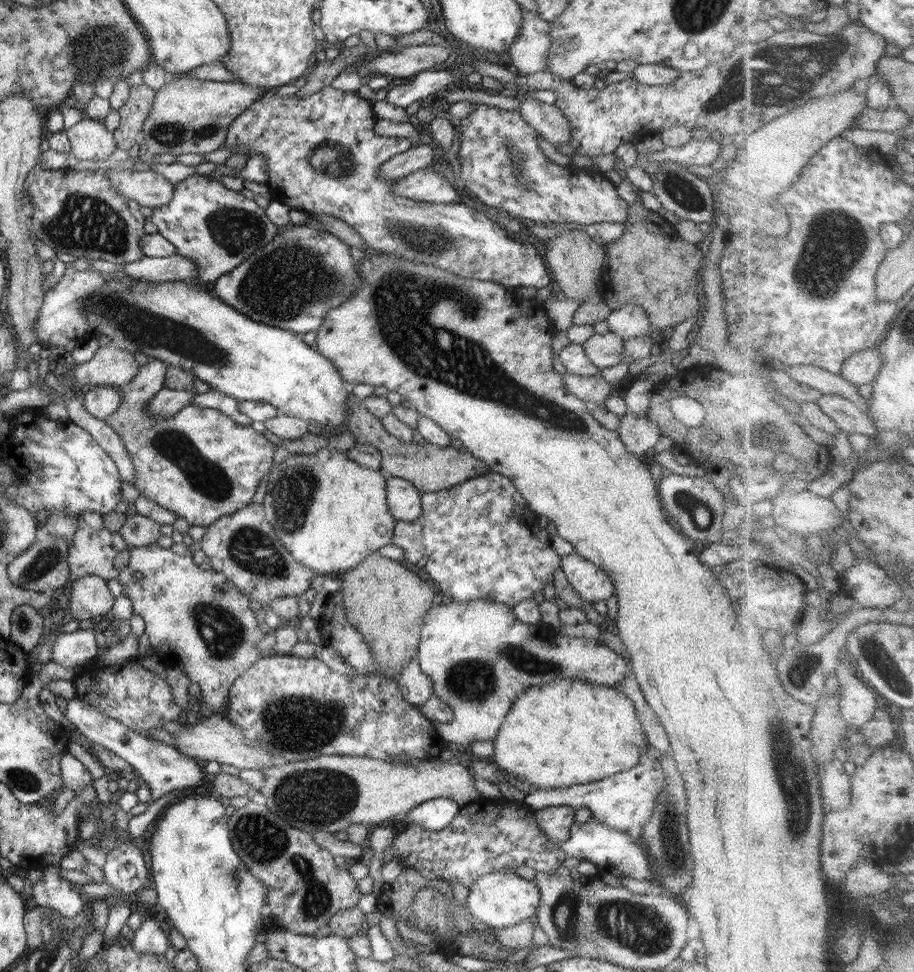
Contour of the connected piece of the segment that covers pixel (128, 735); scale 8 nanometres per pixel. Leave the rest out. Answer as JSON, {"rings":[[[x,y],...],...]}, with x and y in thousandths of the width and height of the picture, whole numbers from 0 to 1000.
{"rings":[[[81,717],[73,722],[69,735],[95,761],[121,772],[144,788],[153,803],[162,807],[165,811],[166,824],[188,815],[188,813],[216,811],[223,807],[223,798],[226,797],[224,786],[195,774],[188,766],[151,755],[148,751],[116,737],[105,727],[88,720],[85,717]]]}

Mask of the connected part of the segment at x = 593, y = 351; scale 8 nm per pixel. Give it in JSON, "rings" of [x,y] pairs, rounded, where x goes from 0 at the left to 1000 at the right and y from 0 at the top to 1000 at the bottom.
{"rings":[[[670,341],[663,344],[650,343],[638,354],[646,372],[656,379],[667,379],[682,372],[683,350]]]}

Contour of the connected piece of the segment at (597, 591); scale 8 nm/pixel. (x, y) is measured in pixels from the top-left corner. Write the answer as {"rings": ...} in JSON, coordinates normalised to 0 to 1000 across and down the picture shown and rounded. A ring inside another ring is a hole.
{"rings":[[[632,569],[614,573],[614,584],[626,605],[646,620],[664,617],[673,611],[667,592]]]}

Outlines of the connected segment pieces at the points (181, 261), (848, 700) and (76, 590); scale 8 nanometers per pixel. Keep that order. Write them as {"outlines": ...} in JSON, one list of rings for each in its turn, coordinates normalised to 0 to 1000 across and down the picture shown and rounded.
{"outlines":[[[[196,261],[179,265],[158,262],[153,267],[132,272],[131,276],[138,284],[164,291],[216,288],[214,273]]],[[[929,680],[923,682],[915,694],[920,703],[919,712],[923,712],[920,722],[923,737],[935,750],[940,749],[958,737],[966,725],[964,716],[946,701],[939,701]]],[[[103,591],[86,595],[73,602],[77,633],[89,640],[100,636],[108,637],[113,632],[120,631],[126,615],[117,604],[117,597]]]]}

